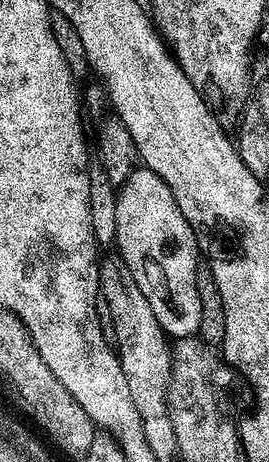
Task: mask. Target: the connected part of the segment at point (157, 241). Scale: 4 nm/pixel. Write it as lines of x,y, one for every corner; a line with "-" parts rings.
135,167
117,193
114,235
117,255
128,262
136,286
140,286
144,298
148,298
148,306
152,306
152,314
156,314
166,336
194,336
200,326
200,298
196,286
200,249
188,218
180,214
180,206
176,206
176,198
172,198
172,190
168,190
164,178
151,168

